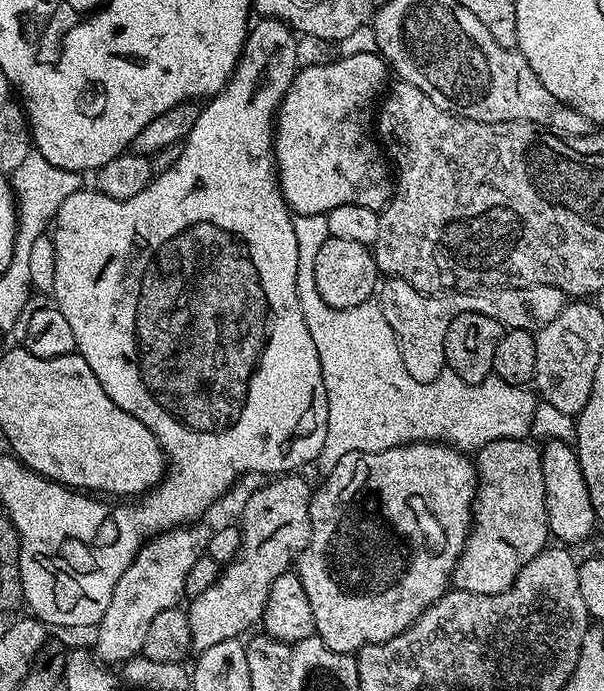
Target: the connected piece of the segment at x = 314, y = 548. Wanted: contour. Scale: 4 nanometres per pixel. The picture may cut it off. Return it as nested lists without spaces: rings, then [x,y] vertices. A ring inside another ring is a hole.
[[[421,442],[418,444],[403,444],[381,452],[347,452],[340,459],[338,466],[323,477],[324,481],[312,494],[308,507],[310,516],[310,536],[308,544],[295,557],[294,571],[302,582],[302,590],[306,590],[306,598],[310,602],[310,610],[314,612],[315,635],[323,644],[335,652],[355,654],[367,644],[381,644],[398,634],[402,634],[413,624],[421,614],[432,605],[439,596],[449,591],[456,557],[464,549],[468,540],[468,529],[472,523],[472,506],[476,498],[476,481],[474,479],[474,464],[468,460],[463,451],[443,442]]]

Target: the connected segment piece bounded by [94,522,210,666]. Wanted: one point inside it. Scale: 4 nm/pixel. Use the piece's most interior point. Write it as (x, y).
(155, 580)

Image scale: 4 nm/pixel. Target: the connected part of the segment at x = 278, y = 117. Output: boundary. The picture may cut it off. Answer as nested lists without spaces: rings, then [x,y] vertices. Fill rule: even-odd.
[[[376,52],[335,59],[329,64],[301,67],[274,117],[278,187],[289,209],[302,216],[323,216],[334,206],[347,204],[379,210],[390,199],[390,168],[373,135],[373,109],[368,109],[385,91],[384,79],[390,76],[390,69]]]

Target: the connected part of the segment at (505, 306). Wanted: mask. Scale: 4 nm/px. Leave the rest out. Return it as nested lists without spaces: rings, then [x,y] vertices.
[[[390,276],[379,281],[378,303],[390,330],[394,330],[398,350],[410,378],[428,384],[431,380],[437,380],[440,373],[445,371],[444,338],[450,322],[458,314],[486,314],[486,318],[494,318],[505,330],[517,328],[535,333],[545,328],[564,309],[566,297],[562,290],[545,284],[535,284],[529,288],[501,286],[469,293],[455,291],[439,296],[414,290],[414,286],[404,280]]]

